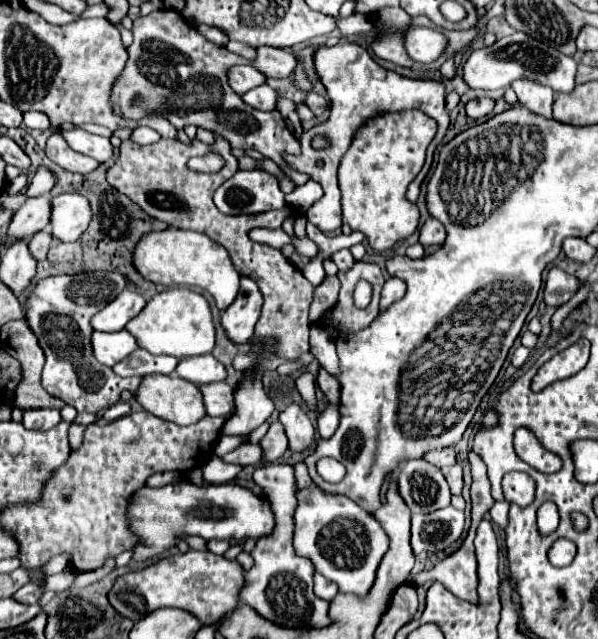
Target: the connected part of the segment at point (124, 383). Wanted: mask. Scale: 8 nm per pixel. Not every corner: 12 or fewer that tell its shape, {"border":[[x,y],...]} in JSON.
{"border":[[116,272],[42,278],[26,318],[46,354],[42,386],[78,412],[134,392],[96,364],[92,314],[124,288]]}

